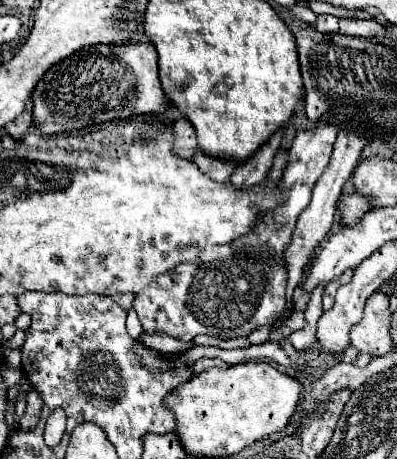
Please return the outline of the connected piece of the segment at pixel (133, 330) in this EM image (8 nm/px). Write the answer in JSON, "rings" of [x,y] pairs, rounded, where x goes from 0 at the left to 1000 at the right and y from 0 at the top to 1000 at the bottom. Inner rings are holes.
{"rings":[[[325,673],[325,686],[320,686],[320,721],[335,739],[345,739],[355,725],[360,725],[360,712],[350,704],[350,691],[340,682],[340,673]]]}

